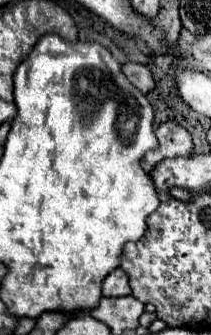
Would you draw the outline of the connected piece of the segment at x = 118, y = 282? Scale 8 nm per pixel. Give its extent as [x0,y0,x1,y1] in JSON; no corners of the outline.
[103,269,131,297]

